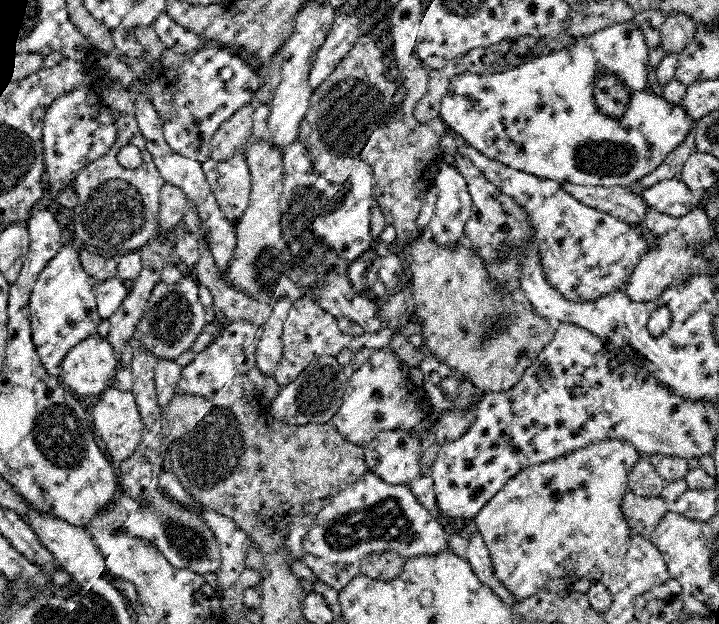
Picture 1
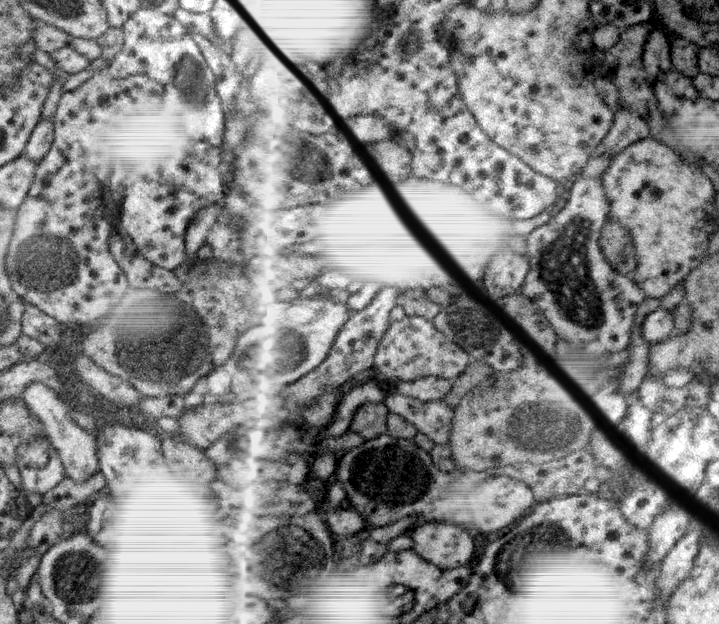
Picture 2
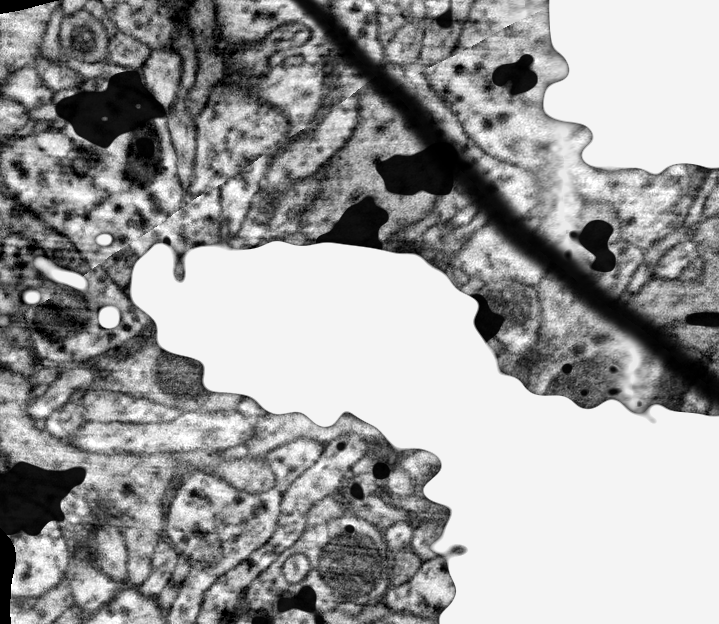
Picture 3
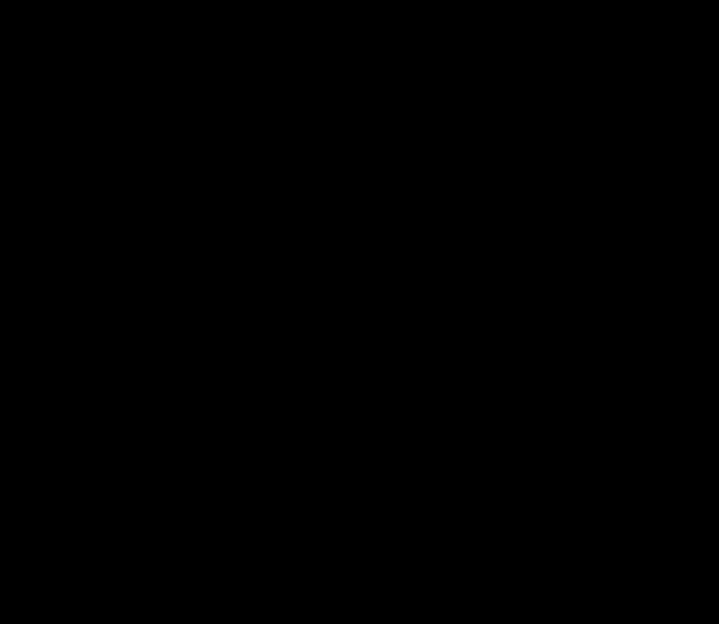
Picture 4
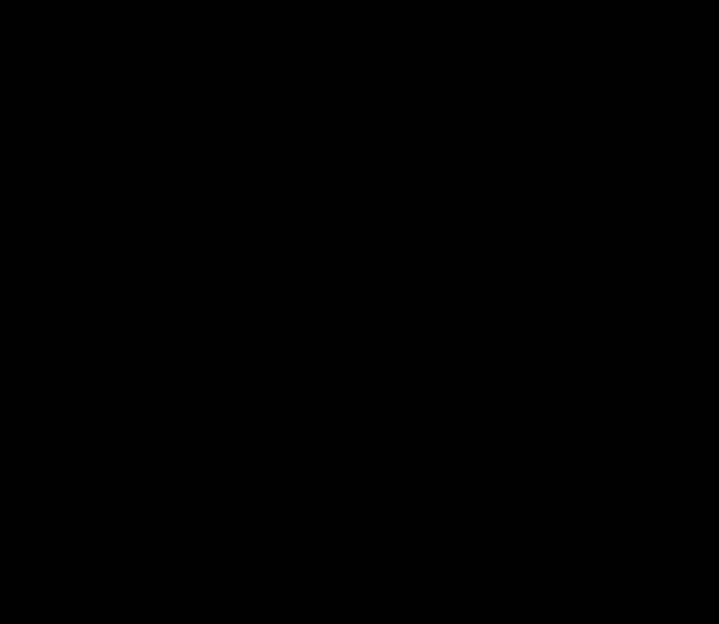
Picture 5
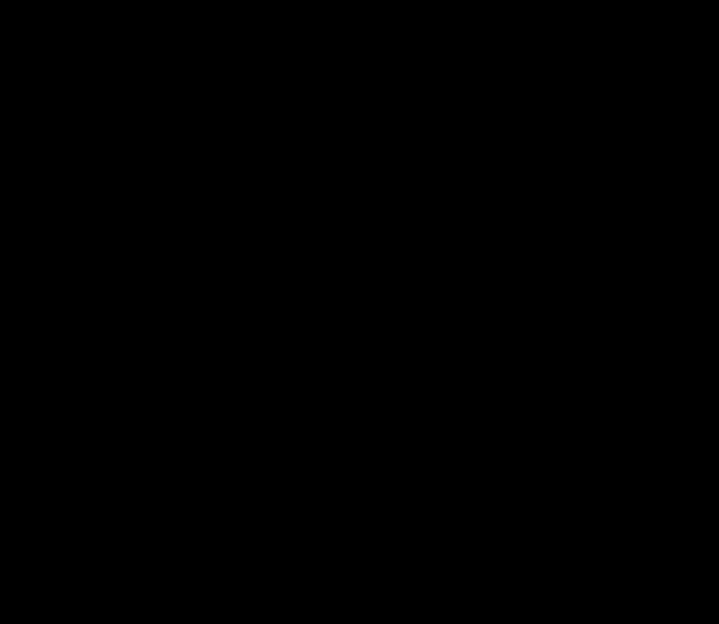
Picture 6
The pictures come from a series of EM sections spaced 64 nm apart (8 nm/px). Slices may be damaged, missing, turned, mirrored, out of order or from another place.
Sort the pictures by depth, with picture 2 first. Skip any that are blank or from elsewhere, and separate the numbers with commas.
2, 1, 3

